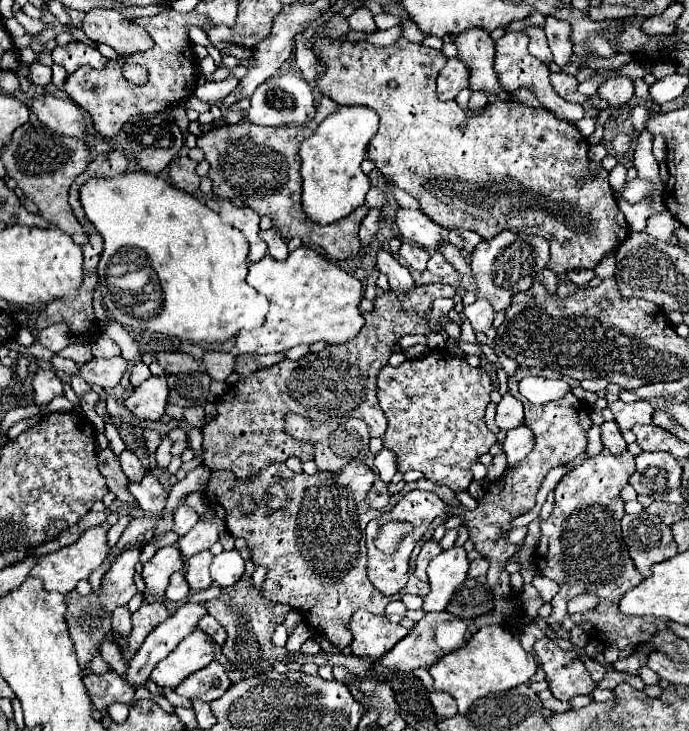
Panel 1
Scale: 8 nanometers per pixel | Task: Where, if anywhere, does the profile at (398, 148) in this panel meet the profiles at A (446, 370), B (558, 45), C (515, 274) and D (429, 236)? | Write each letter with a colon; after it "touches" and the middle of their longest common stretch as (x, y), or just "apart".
A: apart
B: apart
C: touches (526, 234)
D: touches (432, 220)

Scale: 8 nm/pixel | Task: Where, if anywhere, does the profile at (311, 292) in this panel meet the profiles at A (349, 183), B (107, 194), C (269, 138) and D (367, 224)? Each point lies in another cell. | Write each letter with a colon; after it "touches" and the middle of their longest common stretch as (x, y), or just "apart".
A: apart
B: touches (260, 294)
C: touches (318, 252)
D: apart

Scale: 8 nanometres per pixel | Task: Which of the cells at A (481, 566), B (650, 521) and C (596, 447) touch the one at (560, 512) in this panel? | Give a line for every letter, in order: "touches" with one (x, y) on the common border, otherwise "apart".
A: apart
B: touches (627, 548)
C: touches (596, 454)

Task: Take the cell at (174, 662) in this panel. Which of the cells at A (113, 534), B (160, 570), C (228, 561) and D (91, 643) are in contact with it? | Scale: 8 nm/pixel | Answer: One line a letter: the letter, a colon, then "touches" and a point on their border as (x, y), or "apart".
A: apart
B: apart
C: apart
D: apart

